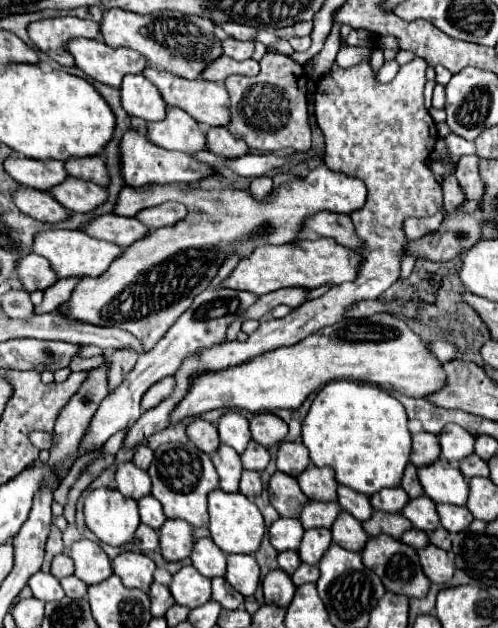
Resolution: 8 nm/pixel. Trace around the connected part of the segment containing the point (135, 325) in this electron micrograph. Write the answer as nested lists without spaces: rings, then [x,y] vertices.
[[[323,161],[317,169],[309,171],[309,175],[305,179],[287,181],[287,183],[275,187],[263,201],[257,201],[247,189],[235,189],[235,187],[227,187],[221,191],[205,191],[205,189],[191,187],[187,183],[149,185],[149,187],[139,187],[139,189],[123,187],[121,195],[119,195],[119,203],[115,207],[117,215],[133,217],[141,209],[161,205],[165,201],[179,201],[187,207],[189,213],[177,225],[157,229],[143,241],[137,241],[131,247],[127,247],[125,253],[121,253],[113,261],[113,265],[105,271],[105,275],[101,275],[97,279],[81,279],[75,285],[75,289],[67,301],[67,309],[61,313],[69,321],[81,321],[81,323],[91,323],[91,325],[101,325],[101,327],[103,325],[121,327],[121,329],[129,331],[131,335],[135,335],[143,343],[145,351],[149,351],[155,347],[155,343],[161,339],[161,335],[165,335],[165,331],[183,315],[183,311],[189,309],[189,303],[193,303],[195,295],[209,287],[211,279],[217,275],[219,267],[223,265],[223,261],[227,257],[237,255],[239,259],[243,259],[243,257],[249,257],[253,253],[253,249],[261,247],[261,245],[295,243],[299,239],[299,233],[305,227],[307,217],[313,217],[315,213],[321,213],[321,211],[349,215],[365,205],[365,197],[367,197],[367,189],[361,179],[347,177],[343,173],[333,173],[325,167]]]

